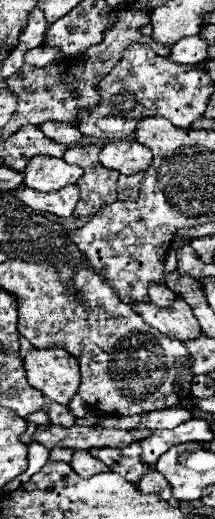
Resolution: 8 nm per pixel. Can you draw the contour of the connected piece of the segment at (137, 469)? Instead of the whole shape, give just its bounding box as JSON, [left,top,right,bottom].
[91,442,155,484]

